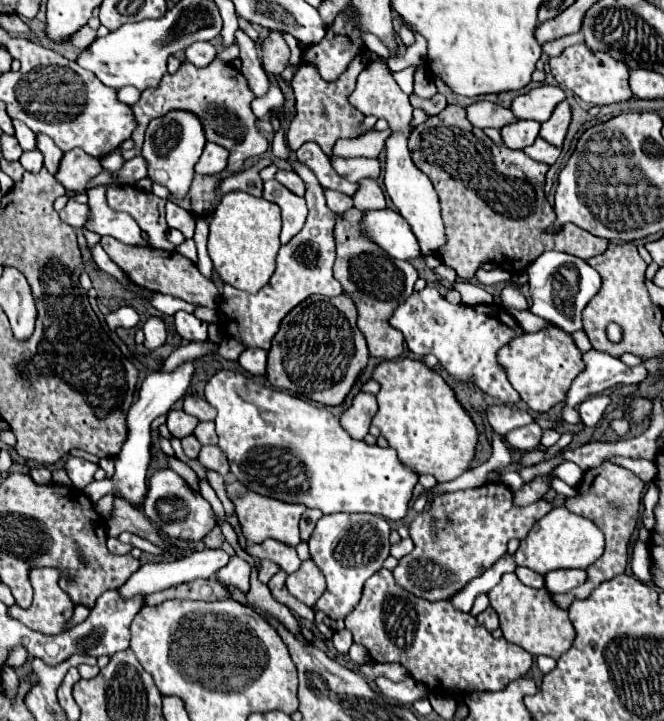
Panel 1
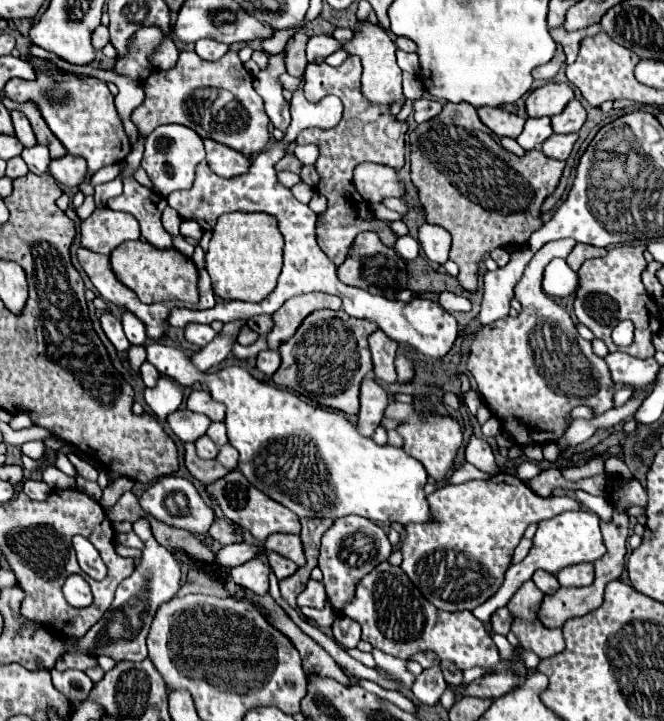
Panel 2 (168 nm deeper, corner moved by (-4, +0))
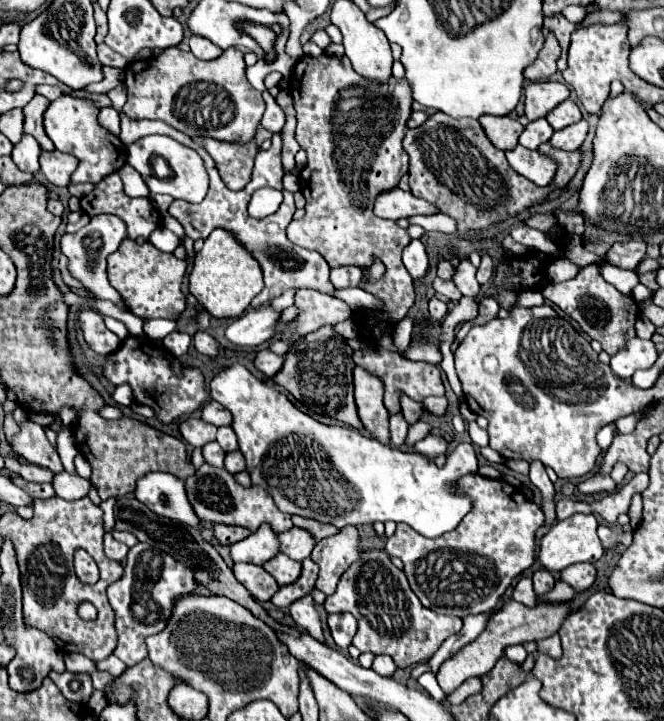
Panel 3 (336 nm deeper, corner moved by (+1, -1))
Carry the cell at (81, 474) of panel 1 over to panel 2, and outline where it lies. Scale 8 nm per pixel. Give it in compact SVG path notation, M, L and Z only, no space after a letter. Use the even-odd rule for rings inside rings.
M56 452L56 464L54 464L60 472L68 474L68 476L74 476L76 474L76 468L72 466L72 462L62 454L62 452Z

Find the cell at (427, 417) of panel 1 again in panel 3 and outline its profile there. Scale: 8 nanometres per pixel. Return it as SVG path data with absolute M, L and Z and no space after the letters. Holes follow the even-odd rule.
M429 433L429 435L423 437L421 441L417 441L417 443L413 445L413 449L415 449L415 453L419 453L419 455L423 455L423 457L427 457L427 459L433 461L437 455L445 455L445 451L447 451L447 441L445 441L441 435Z

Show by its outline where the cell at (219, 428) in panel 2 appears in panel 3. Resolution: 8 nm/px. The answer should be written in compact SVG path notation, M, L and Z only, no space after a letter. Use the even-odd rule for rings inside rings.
M219 427L217 429L217 443L223 447L223 451L235 451L237 449L237 437L231 427Z

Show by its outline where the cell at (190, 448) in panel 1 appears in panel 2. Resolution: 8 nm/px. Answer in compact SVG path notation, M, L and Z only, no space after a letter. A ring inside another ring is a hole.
M202 436L198 442L196 442L196 452L200 458L216 458L218 456L218 446L208 438L208 436Z

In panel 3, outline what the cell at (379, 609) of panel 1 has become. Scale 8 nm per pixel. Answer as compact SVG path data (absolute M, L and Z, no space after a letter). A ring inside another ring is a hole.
M363 551L361 559L355 561L341 577L337 591L325 599L327 613L351 613L357 623L357 635L353 645L365 653L391 655L397 667L413 667L427 661L441 643L461 631L463 623L453 615L439 615L421 605L417 595L413 595L407 577L397 569L385 551Z

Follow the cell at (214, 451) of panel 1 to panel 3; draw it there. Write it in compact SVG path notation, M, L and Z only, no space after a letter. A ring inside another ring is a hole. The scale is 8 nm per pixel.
M231 451L225 455L225 469L229 473L237 473L237 471L245 469L245 459L243 459L241 451Z

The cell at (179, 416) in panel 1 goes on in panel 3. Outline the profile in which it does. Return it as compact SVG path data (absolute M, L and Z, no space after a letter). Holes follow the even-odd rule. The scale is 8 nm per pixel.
M189 417L189 419L185 419L185 421L179 423L179 431L181 431L183 439L185 439L191 447L203 447L205 443L209 443L209 441L215 439L217 427L205 423L205 421L199 419L199 417Z

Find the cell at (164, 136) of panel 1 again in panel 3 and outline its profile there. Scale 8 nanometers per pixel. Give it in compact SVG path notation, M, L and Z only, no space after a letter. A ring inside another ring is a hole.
M147 135L135 143L131 143L127 147L127 163L133 165L143 181L147 183L151 195L155 193L165 193L165 195L171 195L173 199L183 199L183 201L191 201L191 203L201 203L203 197L207 195L207 187L209 187L209 177L205 173L205 167L203 167L203 159L189 147L185 147L183 143L175 141L173 137L167 137L167 135ZM155 155L161 155L167 165L171 167L171 179L159 179L151 167L151 159Z

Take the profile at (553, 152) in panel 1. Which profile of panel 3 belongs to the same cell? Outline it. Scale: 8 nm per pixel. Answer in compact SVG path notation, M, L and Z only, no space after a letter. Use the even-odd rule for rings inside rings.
M581 119L581 121L579 121L579 123L575 123L575 125L569 125L569 127L565 127L565 129L555 131L549 143L551 143L555 149L575 151L575 149L579 149L579 147L581 147L581 143L585 141L587 129L589 129L589 127L587 127L587 121L585 121L585 119Z

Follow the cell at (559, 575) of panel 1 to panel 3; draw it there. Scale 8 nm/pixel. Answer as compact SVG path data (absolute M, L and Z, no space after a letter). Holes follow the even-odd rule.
M577 563L577 565L565 567L561 571L561 581L571 585L575 591L585 591L595 581L595 565L593 563Z

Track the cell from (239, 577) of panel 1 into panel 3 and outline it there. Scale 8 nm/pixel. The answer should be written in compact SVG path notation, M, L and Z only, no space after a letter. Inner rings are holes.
M235 563L233 575L239 583L243 583L251 595L257 601L269 601L275 591L279 589L277 581L261 567L261 565L247 565L247 563Z

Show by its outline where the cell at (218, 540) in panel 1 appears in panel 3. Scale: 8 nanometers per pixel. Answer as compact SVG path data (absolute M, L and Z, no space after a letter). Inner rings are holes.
M221 523L213 525L213 533L221 545L233 545L251 535L251 531L247 531L243 527L231 527L231 525L221 525Z

